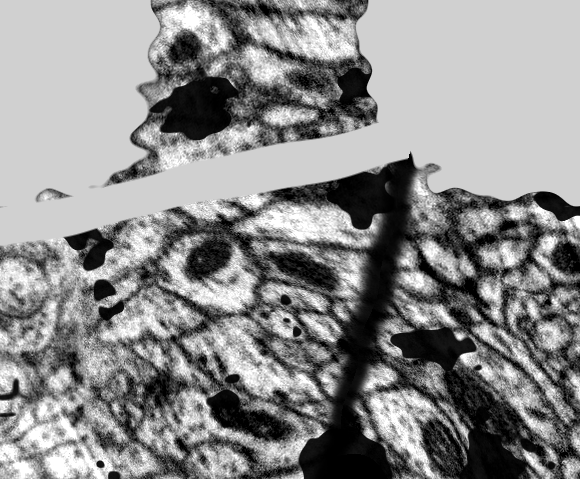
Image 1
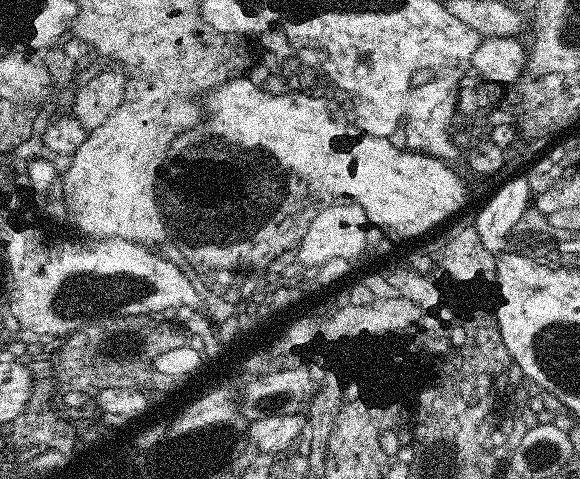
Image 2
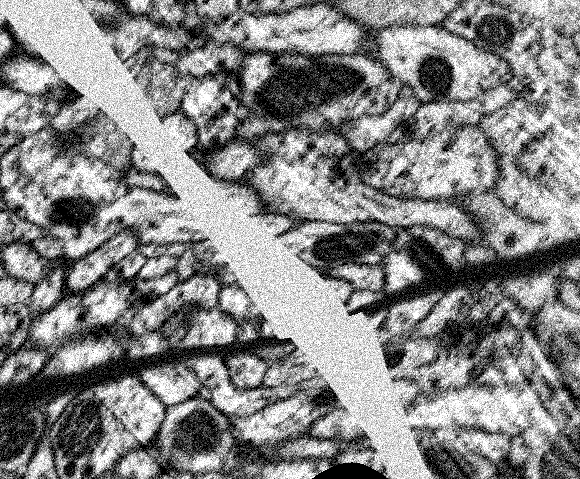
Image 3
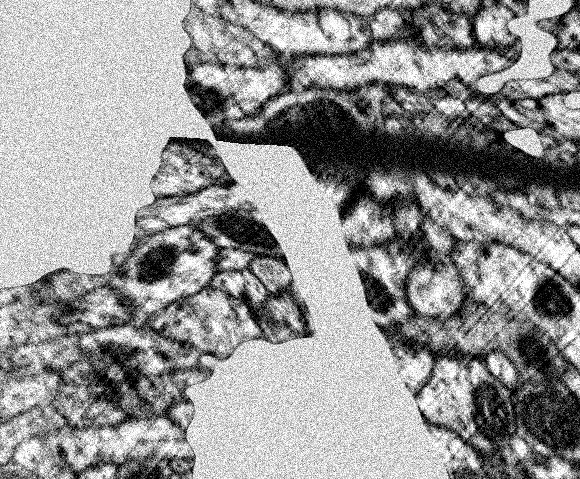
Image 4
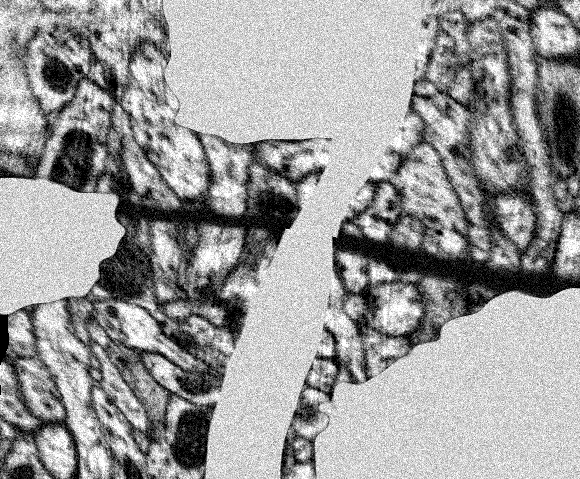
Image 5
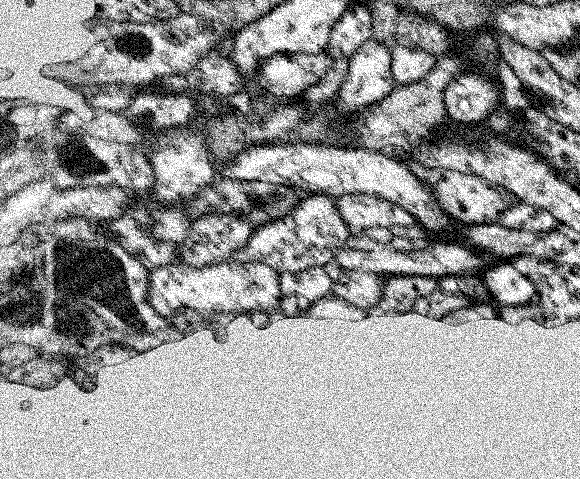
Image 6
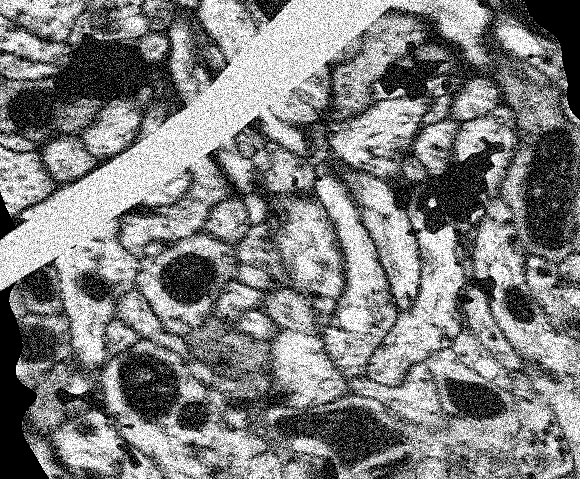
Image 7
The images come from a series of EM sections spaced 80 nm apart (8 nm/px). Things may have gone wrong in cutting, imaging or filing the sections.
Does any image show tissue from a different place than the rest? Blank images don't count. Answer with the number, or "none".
2

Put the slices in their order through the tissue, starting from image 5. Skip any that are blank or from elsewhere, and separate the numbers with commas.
5, 4, 3, 1, 7, 6

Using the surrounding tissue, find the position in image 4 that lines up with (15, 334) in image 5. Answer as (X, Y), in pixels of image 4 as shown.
(397, 12)

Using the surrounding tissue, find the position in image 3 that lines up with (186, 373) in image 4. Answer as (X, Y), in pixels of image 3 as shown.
(401, 355)

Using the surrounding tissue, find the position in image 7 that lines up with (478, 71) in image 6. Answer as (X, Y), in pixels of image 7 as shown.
(369, 39)

